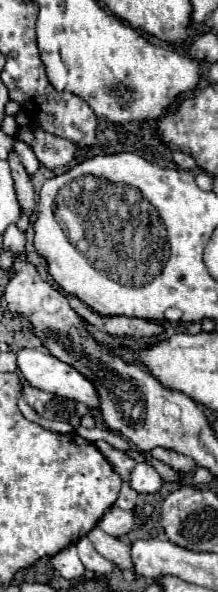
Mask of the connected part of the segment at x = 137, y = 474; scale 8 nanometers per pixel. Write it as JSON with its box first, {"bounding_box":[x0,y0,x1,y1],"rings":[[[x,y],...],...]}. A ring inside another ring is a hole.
{"bounding_box":[129,464,163,494],"rings":[[[137,464],[129,474],[129,486],[143,494],[153,494],[161,488],[163,480],[151,464]]]}

